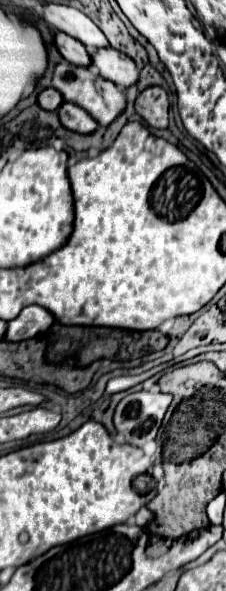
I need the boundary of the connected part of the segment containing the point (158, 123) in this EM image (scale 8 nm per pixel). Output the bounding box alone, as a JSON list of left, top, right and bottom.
[136,87,169,129]

